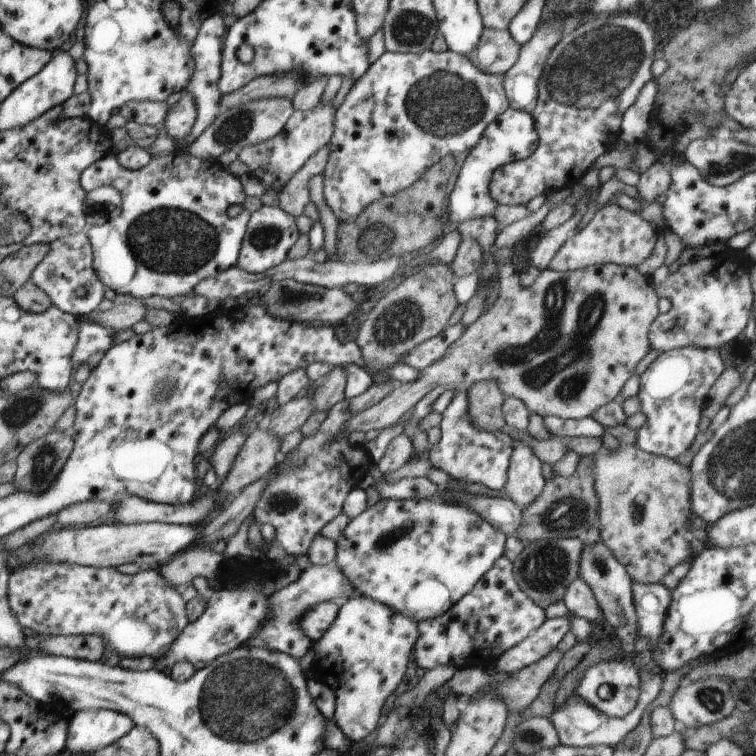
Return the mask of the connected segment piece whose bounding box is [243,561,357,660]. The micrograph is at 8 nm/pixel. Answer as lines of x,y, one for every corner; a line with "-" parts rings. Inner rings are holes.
336,562
310,566
310,568
301,571
301,577
296,582
268,595
266,602
268,602
270,620
266,626
262,626
258,630
258,634
252,634
252,638
243,646
272,649
300,660
313,644
313,640
310,640
306,636
306,632
300,628
300,620
304,618
304,614
320,602
333,601
341,605
356,595
357,592
352,586
352,582
344,576
344,572
336,566

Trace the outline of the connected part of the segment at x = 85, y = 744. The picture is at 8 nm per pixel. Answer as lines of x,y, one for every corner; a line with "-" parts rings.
114,710
78,711
68,716
66,746
62,752
68,755
98,752
127,739
135,727
131,716

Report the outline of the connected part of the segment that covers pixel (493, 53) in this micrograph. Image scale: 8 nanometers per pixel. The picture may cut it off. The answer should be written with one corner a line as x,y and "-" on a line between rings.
484,28
478,46
468,58
482,72
504,75
516,64
520,49
509,29

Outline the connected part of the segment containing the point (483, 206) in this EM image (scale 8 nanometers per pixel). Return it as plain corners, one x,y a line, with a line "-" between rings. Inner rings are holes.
508,107
506,112
488,124
478,144
471,148
466,158
461,160
458,175
451,185
448,197
450,224
456,226
456,224
463,223
464,220
493,216
498,203
492,200
489,188
495,171
505,164
528,158
536,150
538,143
539,136
536,132
534,117
527,112

